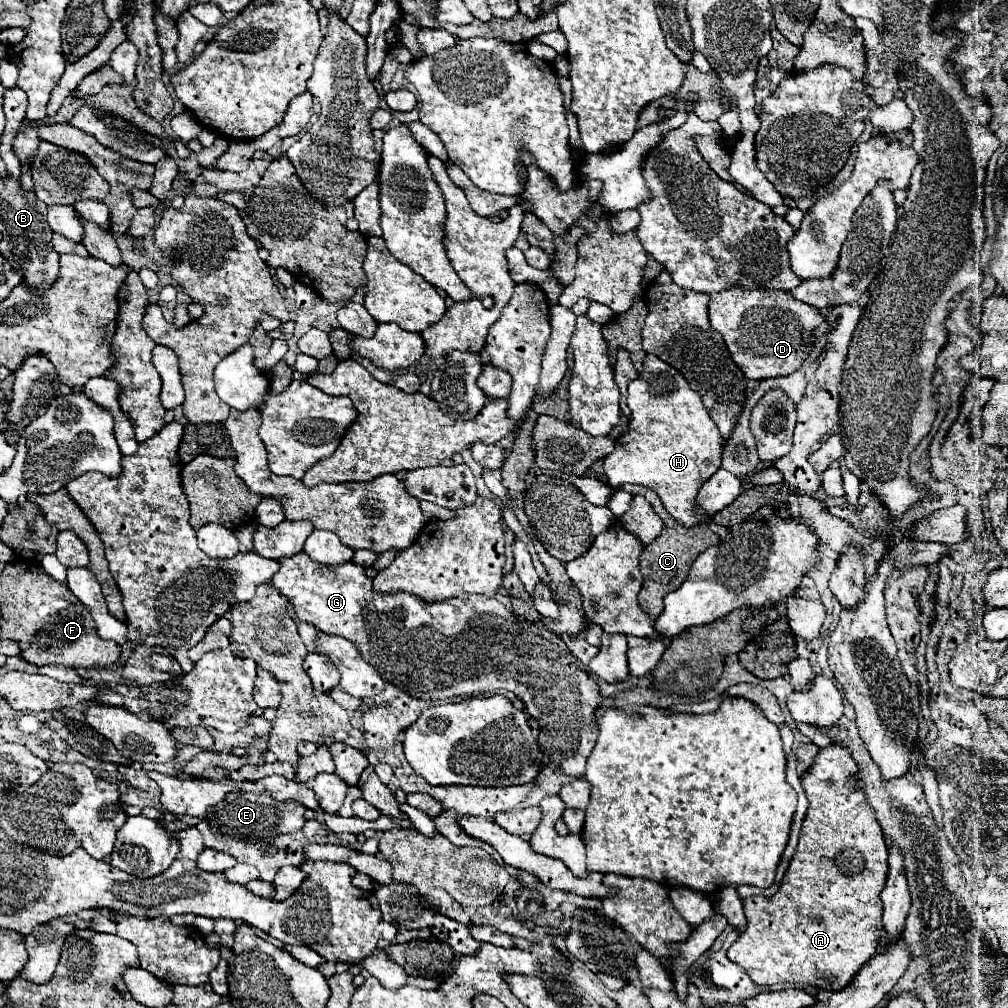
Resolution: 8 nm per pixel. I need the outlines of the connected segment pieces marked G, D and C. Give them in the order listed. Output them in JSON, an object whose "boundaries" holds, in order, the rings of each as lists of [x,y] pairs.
{"boundaries":[[[[299,553],[295,557],[281,559],[279,565],[281,567],[277,575],[273,575],[271,583],[291,601],[299,619],[315,625],[323,633],[341,635],[359,645],[357,649],[367,659],[367,663],[377,667],[381,679],[403,689],[411,697],[447,699],[455,695],[479,695],[507,689],[525,703],[527,713],[539,723],[537,741],[557,767],[553,768],[553,764],[549,764],[541,770],[533,790],[527,797],[528,800],[522,801],[517,807],[518,810],[538,806],[546,796],[557,794],[562,784],[572,781],[567,775],[581,777],[585,773],[585,761],[593,751],[597,739],[595,711],[599,703],[599,689],[599,710],[602,711],[609,708],[609,701],[615,699],[617,691],[626,692],[631,688],[631,684],[621,684],[630,683],[629,680],[609,684],[587,673],[581,663],[571,655],[561,637],[553,635],[551,631],[545,631],[543,627],[523,621],[495,597],[459,595],[447,599],[447,603],[425,603],[417,599],[417,595],[409,595],[405,591],[395,591],[393,595],[381,595],[373,591],[373,579],[367,577],[365,569],[357,567],[353,561],[329,567],[311,560],[306,553]]],[[[731,287],[721,293],[713,293],[709,301],[709,319],[711,325],[725,337],[727,349],[737,363],[737,367],[745,373],[747,379],[769,379],[769,377],[781,377],[791,375],[801,367],[801,363],[811,353],[813,341],[815,341],[815,329],[825,321],[819,309],[809,307],[797,299],[789,291],[779,289],[739,289]]],[[[659,505],[657,509],[653,509],[665,523],[661,535],[645,545],[643,553],[641,553],[641,573],[643,573],[643,589],[639,593],[639,605],[645,613],[649,613],[651,617],[659,617],[663,611],[663,597],[665,593],[675,591],[689,573],[691,563],[697,559],[699,553],[703,553],[707,547],[717,545],[719,537],[709,529],[709,525],[697,525],[697,527],[683,527],[681,523],[677,523],[665,509],[663,505]]]]}

